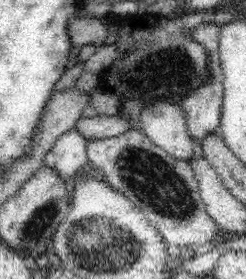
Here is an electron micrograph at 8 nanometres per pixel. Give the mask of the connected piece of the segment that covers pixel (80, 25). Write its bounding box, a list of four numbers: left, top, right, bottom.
[67,16,109,46]

